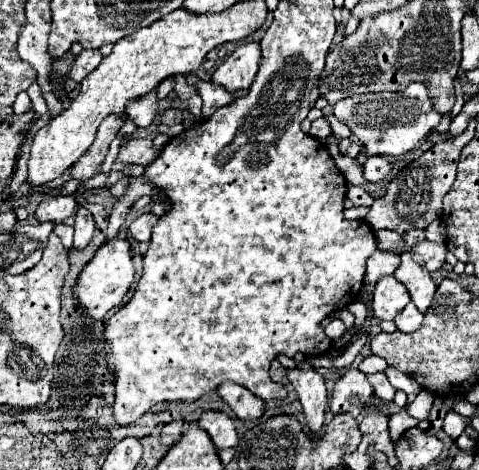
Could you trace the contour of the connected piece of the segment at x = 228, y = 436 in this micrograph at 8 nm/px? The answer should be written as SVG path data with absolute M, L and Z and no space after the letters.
M205 410L199 418L199 426L211 436L217 448L237 446L237 432L235 432L233 420L225 412Z

